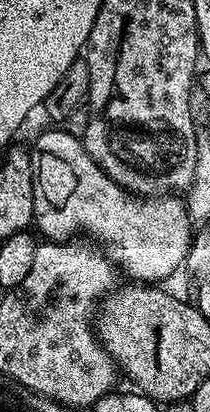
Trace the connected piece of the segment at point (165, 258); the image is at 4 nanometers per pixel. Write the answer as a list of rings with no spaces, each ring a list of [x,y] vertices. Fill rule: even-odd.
[[[59,130],[59,132],[42,132],[34,140],[34,148],[29,149],[30,161],[32,162],[32,174],[34,175],[34,181],[32,182],[32,190],[34,191],[34,219],[33,223],[38,224],[37,231],[43,232],[45,239],[50,242],[70,242],[73,236],[78,236],[83,232],[86,236],[91,236],[94,240],[99,240],[100,243],[106,247],[105,259],[109,261],[115,269],[123,268],[127,272],[127,277],[133,278],[138,282],[166,282],[170,275],[173,274],[177,268],[181,269],[186,262],[186,256],[189,254],[190,243],[192,237],[192,217],[186,207],[186,201],[180,195],[178,196],[137,196],[134,192],[129,192],[129,187],[118,184],[112,179],[112,177],[101,168],[98,163],[93,160],[90,155],[86,153],[86,147],[82,144],[81,139],[75,133],[65,130]]]

